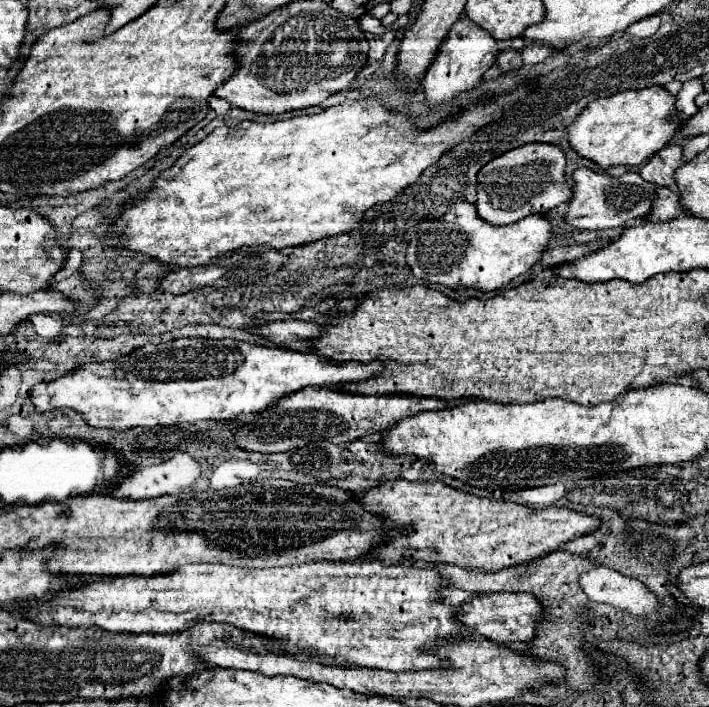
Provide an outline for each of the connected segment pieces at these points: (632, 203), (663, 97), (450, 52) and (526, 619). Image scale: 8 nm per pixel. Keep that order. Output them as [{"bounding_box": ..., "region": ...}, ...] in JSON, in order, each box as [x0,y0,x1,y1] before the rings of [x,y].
[{"bounding_box":[564,167,656,229],"region":[[[580,167],[572,173],[572,199],[568,203],[568,211],[564,219],[574,229],[608,229],[622,227],[626,221],[636,217],[644,217],[650,213],[652,201],[656,197],[656,185],[646,183],[638,173],[626,173],[622,177],[610,177],[608,173],[594,173],[586,167]]]},{"bounding_box":[566,87,684,169],"region":[[[646,87],[638,91],[622,91],[612,97],[592,101],[576,119],[572,121],[566,137],[578,155],[594,161],[600,169],[614,165],[642,165],[672,141],[676,129],[682,127],[684,119],[676,115],[676,97],[672,97],[664,87]]]},{"bounding_box":[422,15,498,109],"region":[[[462,15],[456,21],[456,25],[450,29],[448,37],[442,41],[440,53],[436,55],[428,73],[424,75],[422,87],[426,93],[426,105],[430,109],[436,109],[438,105],[456,99],[460,93],[476,89],[480,85],[484,73],[494,65],[496,57],[498,57],[496,41],[488,33],[478,29],[470,19],[466,19]]]},{"bounding_box":[460,593,542,643],"region":[[[478,593],[472,601],[460,607],[460,621],[476,633],[496,643],[526,643],[532,641],[540,621],[542,603],[530,593]]]}]

